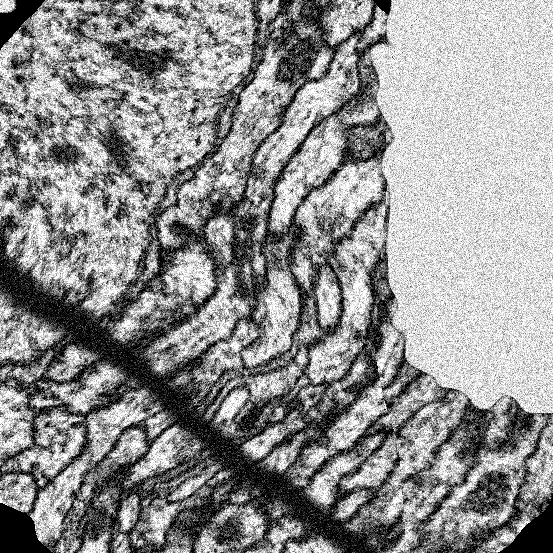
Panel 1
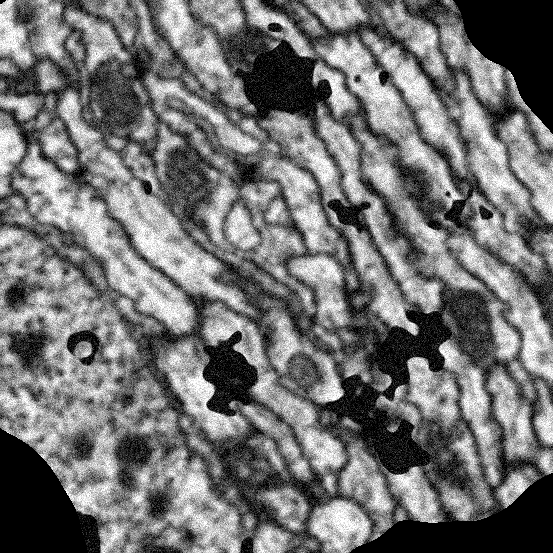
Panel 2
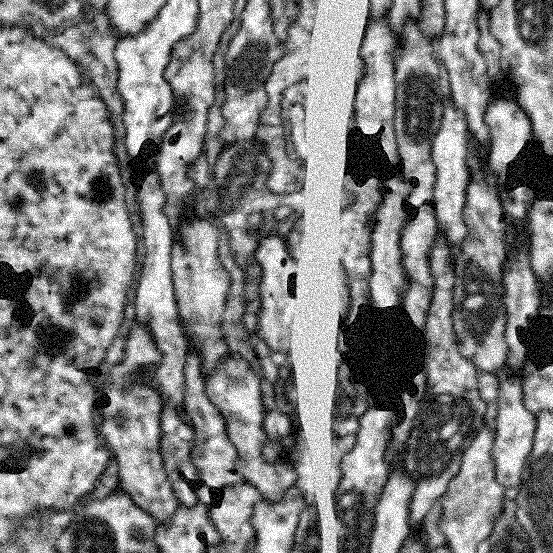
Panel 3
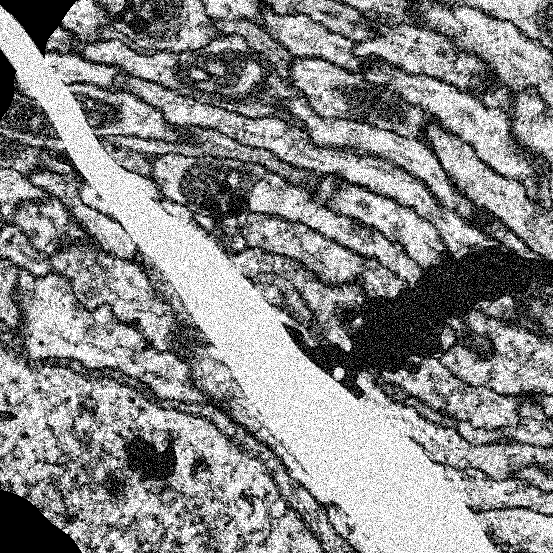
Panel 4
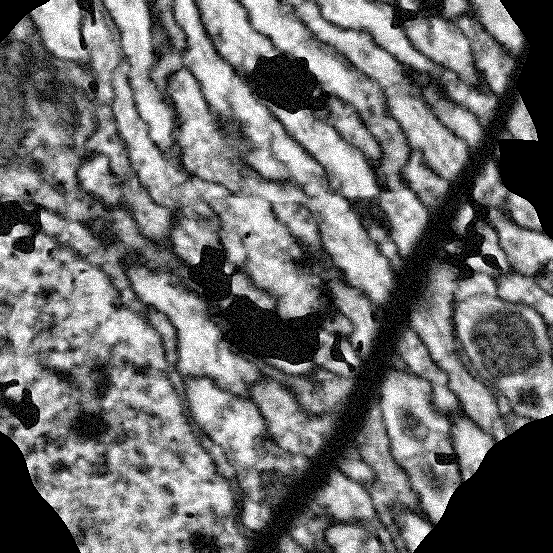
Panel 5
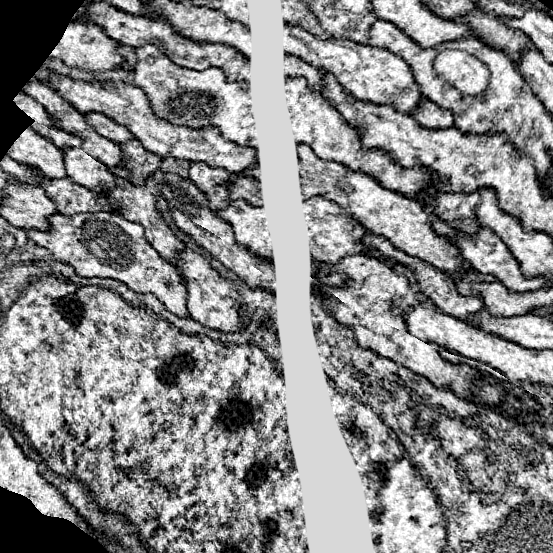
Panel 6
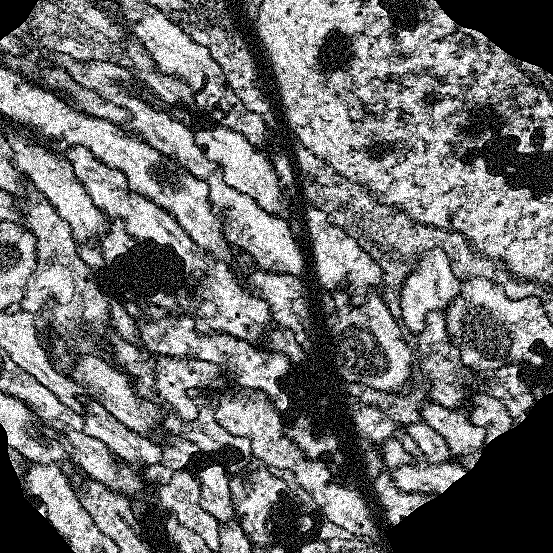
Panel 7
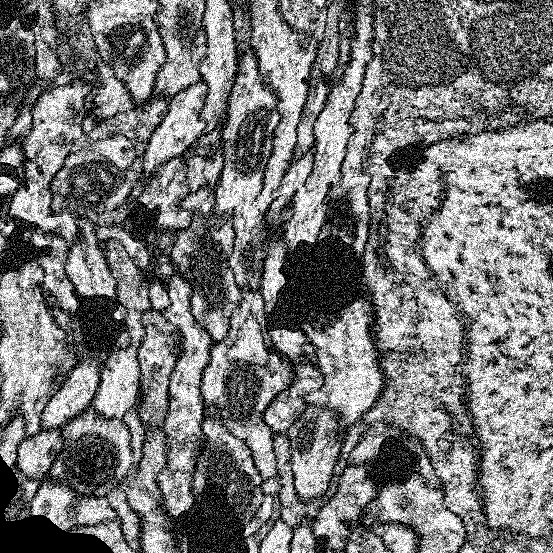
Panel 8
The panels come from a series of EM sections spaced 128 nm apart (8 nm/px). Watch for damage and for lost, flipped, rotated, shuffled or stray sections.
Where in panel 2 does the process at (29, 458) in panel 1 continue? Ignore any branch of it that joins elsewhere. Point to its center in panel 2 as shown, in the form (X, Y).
(46, 128)

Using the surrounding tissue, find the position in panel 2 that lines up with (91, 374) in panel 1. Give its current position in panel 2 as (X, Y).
(78, 217)

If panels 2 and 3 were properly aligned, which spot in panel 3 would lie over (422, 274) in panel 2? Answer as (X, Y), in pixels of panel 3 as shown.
(429, 366)

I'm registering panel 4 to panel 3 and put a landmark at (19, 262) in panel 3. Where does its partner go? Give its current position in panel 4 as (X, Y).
(136, 524)

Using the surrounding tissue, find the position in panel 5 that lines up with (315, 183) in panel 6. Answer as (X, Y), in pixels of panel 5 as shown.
(324, 296)

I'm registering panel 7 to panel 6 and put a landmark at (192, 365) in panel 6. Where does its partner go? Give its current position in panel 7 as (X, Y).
(443, 194)

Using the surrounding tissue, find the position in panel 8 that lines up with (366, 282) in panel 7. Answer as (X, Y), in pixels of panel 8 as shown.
(352, 382)

